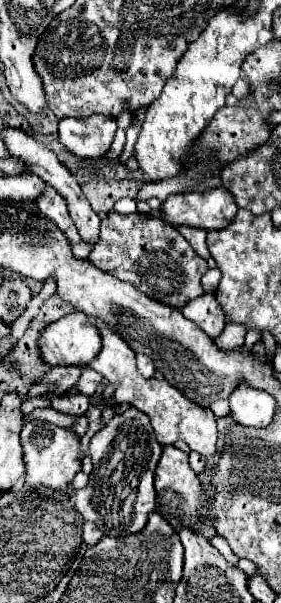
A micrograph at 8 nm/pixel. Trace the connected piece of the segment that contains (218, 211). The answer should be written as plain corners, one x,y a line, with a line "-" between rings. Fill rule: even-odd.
210,188
204,192
172,194
162,204
164,220
172,226
194,226
204,230
226,228
238,206
226,188

